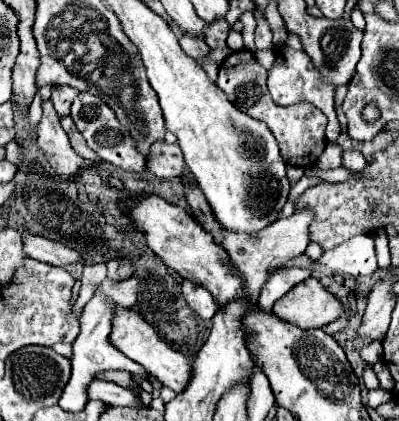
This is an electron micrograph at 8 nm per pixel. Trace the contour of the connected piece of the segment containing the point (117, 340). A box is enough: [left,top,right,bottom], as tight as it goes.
[110,305,190,393]

